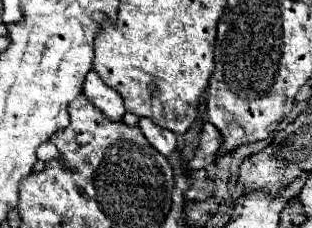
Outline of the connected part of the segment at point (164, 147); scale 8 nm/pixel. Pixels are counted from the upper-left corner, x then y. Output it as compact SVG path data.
M139 119L139 129L143 131L143 135L147 137L147 141L165 157L171 157L171 153L177 149L177 135L157 127L153 121L149 119Z

